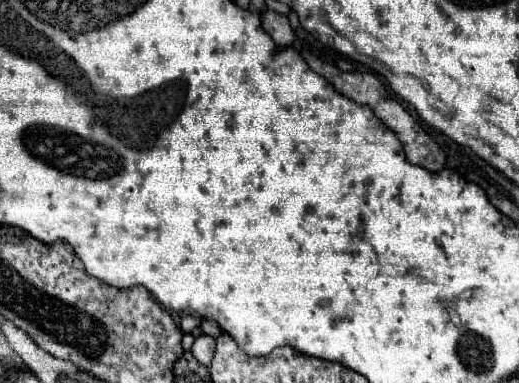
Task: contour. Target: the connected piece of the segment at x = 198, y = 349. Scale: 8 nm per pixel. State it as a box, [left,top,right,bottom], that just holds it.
[192,335,216,367]

